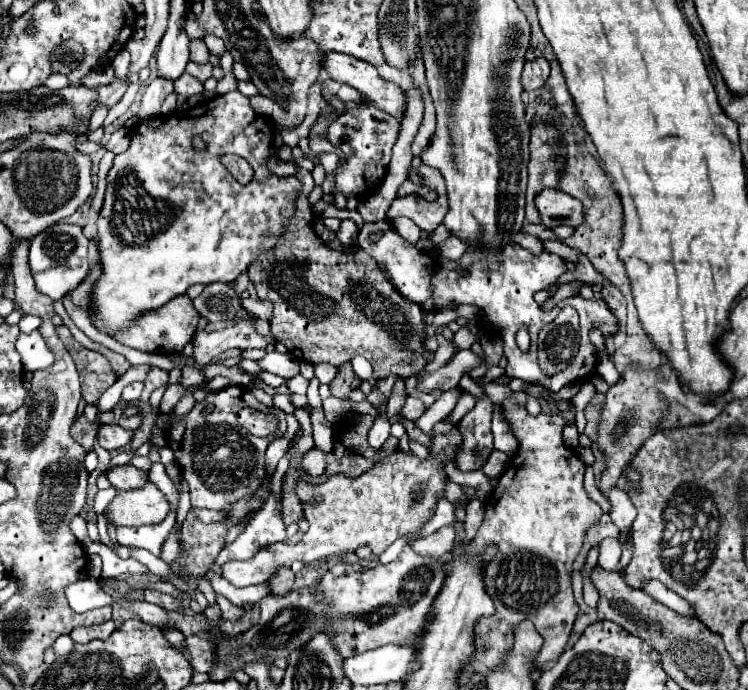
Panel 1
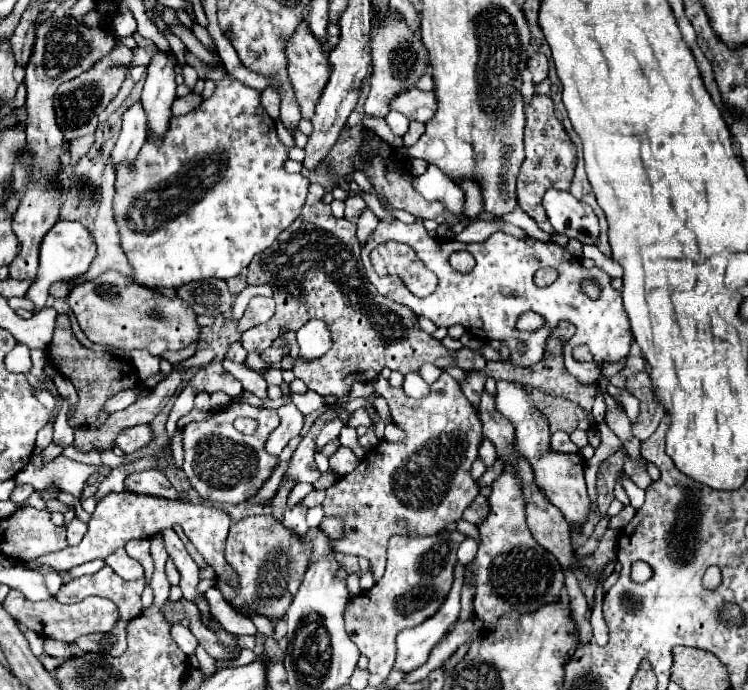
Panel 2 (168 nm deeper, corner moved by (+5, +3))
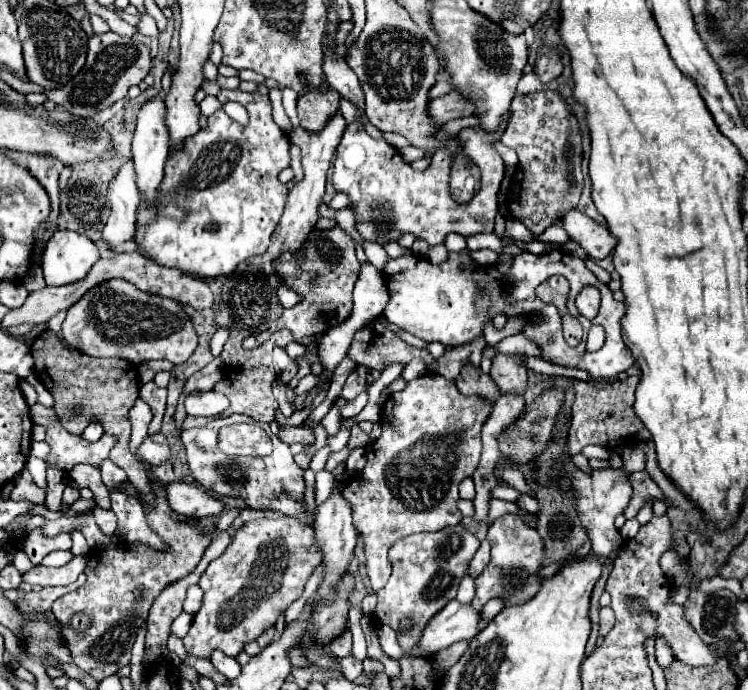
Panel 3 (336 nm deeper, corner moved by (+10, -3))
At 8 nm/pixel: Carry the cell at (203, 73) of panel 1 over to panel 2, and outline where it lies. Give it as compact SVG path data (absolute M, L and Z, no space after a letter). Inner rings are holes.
M163 31L161 33L165 36L167 41L169 42L170 48L175 53L179 65L182 67L185 66L187 64L187 62L185 59L186 47L185 47L184 43L176 35L170 35L173 33L169 33L169 32L165 32L165 31Z

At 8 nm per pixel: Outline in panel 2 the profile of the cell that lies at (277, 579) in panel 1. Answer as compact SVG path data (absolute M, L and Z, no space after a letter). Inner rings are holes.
M271 515L245 517L231 525L225 545L225 561L237 573L239 587L231 587L229 581L221 575L217 575L215 587L241 615L247 617L249 613L257 613L271 621L279 621L287 613L291 599L299 591L303 575L309 567L311 549L311 543L307 543L295 531L287 529L281 521L275 521L275 517Z

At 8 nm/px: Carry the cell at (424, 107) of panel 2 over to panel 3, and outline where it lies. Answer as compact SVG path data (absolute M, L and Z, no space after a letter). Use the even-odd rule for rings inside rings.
M450 91L444 97L428 101L428 113L436 127L442 127L444 123L458 119L458 117L468 117L472 111L474 111L474 105L464 101L462 95L456 91Z

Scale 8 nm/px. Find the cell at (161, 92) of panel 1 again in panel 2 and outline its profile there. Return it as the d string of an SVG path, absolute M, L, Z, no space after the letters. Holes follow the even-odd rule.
M139 101L123 115L123 129L121 129L119 141L115 143L115 149L111 153L113 169L117 169L119 165L131 167L133 161L137 159L145 139L147 139L147 115L143 115L143 107Z

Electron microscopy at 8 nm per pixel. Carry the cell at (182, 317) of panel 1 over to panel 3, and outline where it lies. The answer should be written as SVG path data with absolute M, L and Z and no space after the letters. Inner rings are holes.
M122 279L96 285L76 301L62 323L64 339L90 357L120 357L134 365L150 359L184 363L198 347L198 335L182 305L152 293L144 293Z

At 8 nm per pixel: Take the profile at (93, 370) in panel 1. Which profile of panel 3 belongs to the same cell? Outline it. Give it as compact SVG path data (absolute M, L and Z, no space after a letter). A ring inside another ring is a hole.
M52 329L44 331L34 339L32 347L36 377L44 383L44 387L54 397L54 409L64 425L64 429L72 435L80 435L92 420L100 419L104 423L106 433L114 433L116 445L112 449L110 461L114 461L120 469L126 471L128 481L134 481L138 493L142 493L142 501L146 505L154 505L154 489L150 489L150 479L146 477L146 469L134 461L134 453L130 453L130 421L128 409L138 399L138 369L134 363L120 359L96 359L80 353L72 353L62 347L56 333Z

